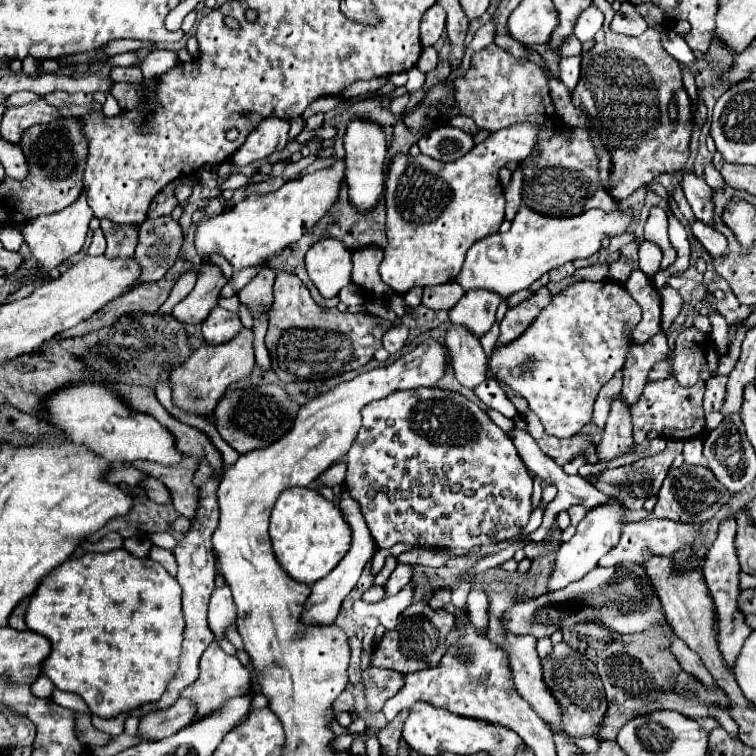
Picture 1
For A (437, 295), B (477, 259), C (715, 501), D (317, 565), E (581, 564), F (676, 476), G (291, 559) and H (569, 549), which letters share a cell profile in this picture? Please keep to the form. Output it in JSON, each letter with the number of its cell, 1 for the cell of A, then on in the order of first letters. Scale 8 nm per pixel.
{"A":1,"B":2,"C":3,"D":4,"E":5,"F":3,"G":4,"H":5}

